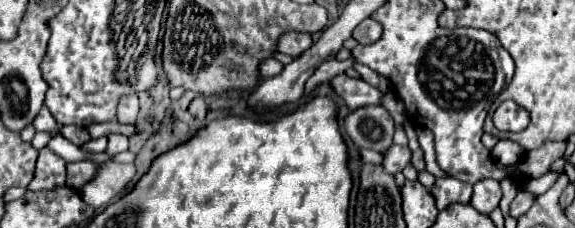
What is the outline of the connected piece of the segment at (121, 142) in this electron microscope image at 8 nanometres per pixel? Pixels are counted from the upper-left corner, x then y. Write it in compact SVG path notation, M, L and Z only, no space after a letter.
M111 134L109 136L109 146L107 146L107 154L109 156L115 156L115 154L119 154L119 152L125 152L129 148L129 140L127 140L127 136L121 136L121 134Z

